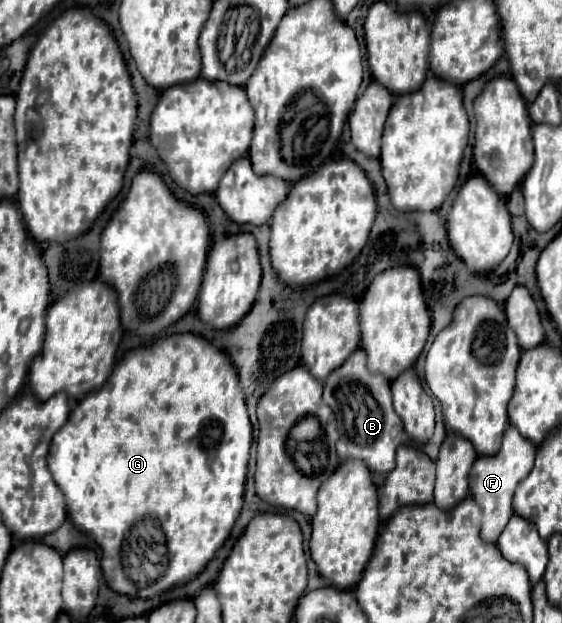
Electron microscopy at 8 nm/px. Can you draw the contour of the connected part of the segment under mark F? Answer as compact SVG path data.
M509 426L503 436L503 446L497 452L497 456L479 456L477 464L473 464L473 472L469 474L469 490L471 490L473 500L483 510L481 538L485 542L495 544L499 534L507 526L509 518L513 516L511 498L513 498L515 486L519 484L519 480L523 480L531 472L535 452L537 452L537 448L533 448L533 444L529 444L529 440L521 440L521 436L517 436L517 428Z

